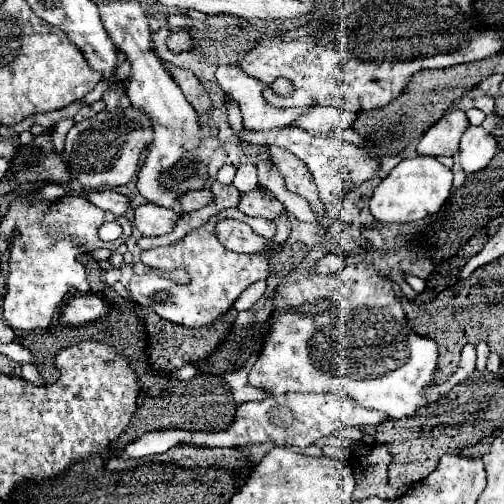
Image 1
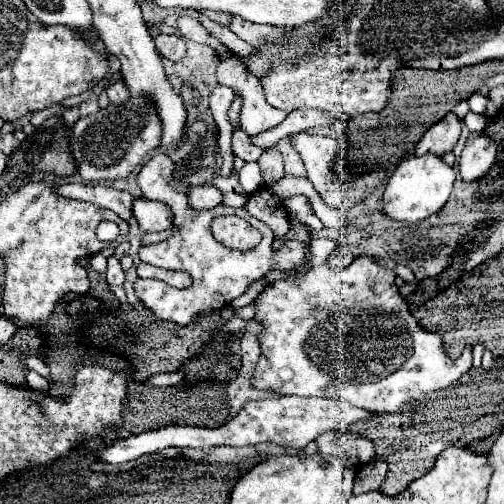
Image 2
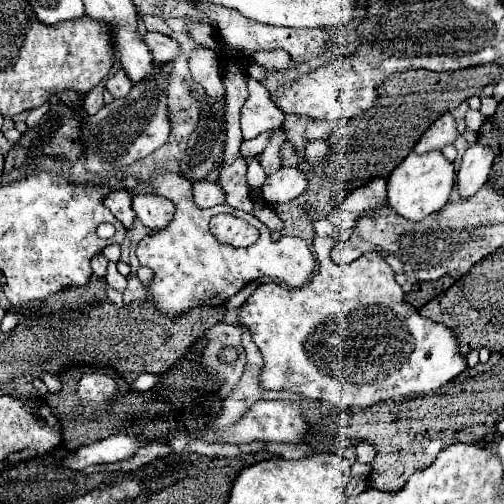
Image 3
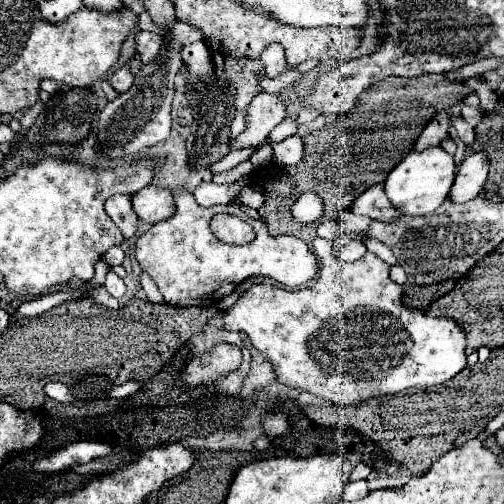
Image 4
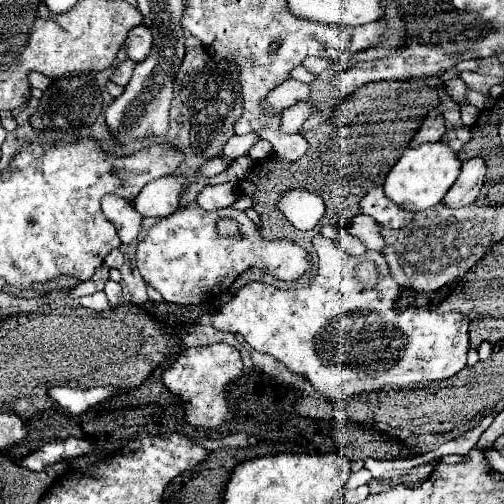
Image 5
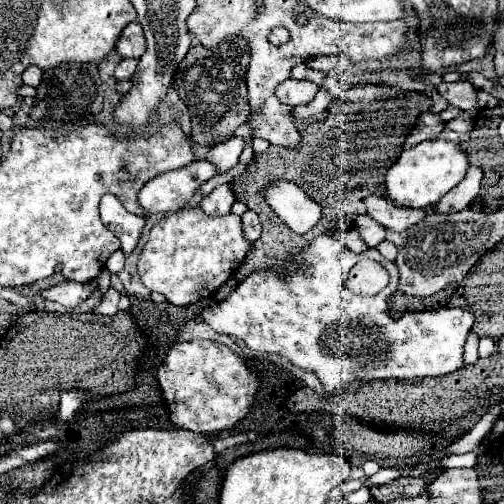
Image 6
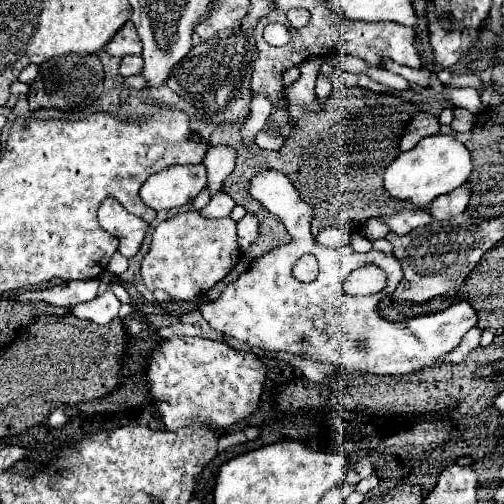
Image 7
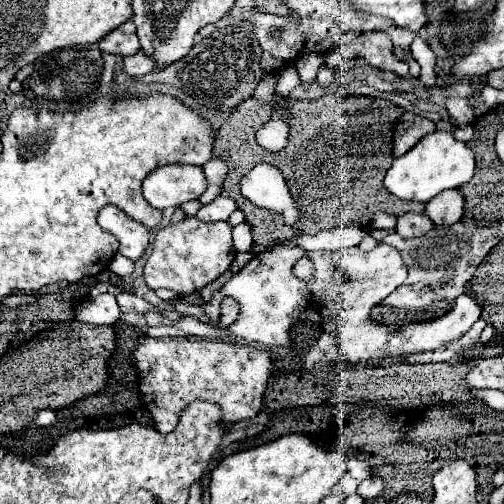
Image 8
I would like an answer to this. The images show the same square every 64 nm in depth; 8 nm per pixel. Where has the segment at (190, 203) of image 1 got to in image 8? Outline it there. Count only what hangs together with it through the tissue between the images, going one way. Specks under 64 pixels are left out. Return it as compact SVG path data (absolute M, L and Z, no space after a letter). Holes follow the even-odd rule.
M218 196L216 200L212 200L210 204L202 206L196 214L196 218L200 222L220 222L220 220L228 220L228 216L236 210L236 202L232 198L226 196Z

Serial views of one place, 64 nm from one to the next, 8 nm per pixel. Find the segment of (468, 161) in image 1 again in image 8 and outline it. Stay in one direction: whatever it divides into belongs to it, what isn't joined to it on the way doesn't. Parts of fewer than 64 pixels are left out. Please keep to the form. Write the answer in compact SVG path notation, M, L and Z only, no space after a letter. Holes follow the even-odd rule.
M458 190L442 192L440 196L432 198L432 202L426 204L426 216L436 226L450 226L450 224L460 222L462 206L464 206L464 198Z

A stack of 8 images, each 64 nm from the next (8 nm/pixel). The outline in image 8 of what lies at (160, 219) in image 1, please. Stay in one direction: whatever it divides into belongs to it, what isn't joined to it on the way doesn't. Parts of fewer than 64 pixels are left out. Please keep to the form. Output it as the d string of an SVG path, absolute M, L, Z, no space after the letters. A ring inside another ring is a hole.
M170 164L160 166L144 180L144 198L154 208L182 206L188 200L196 200L206 190L206 176L200 166Z

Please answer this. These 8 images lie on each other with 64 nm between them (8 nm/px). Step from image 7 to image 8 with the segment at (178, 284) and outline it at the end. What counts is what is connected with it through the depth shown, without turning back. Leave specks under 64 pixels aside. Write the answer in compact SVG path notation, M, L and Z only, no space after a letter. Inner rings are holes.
M184 218L156 234L152 256L144 266L144 278L152 290L168 288L178 294L192 294L224 274L234 256L232 228L226 222L204 224L196 218Z

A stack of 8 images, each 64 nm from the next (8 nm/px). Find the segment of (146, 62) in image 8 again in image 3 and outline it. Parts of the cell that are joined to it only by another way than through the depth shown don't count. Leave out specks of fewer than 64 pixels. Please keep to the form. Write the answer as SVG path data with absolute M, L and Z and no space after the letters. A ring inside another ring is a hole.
M118 70L112 78L108 78L106 88L110 90L110 94L112 94L114 98L120 98L120 96L126 96L126 94L130 92L132 82L130 82L130 78L126 76L124 70Z

